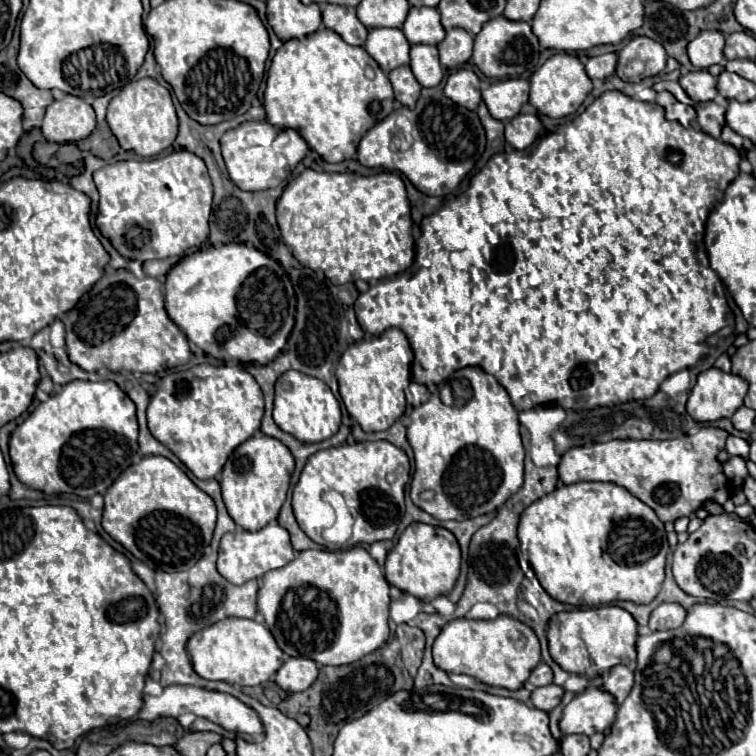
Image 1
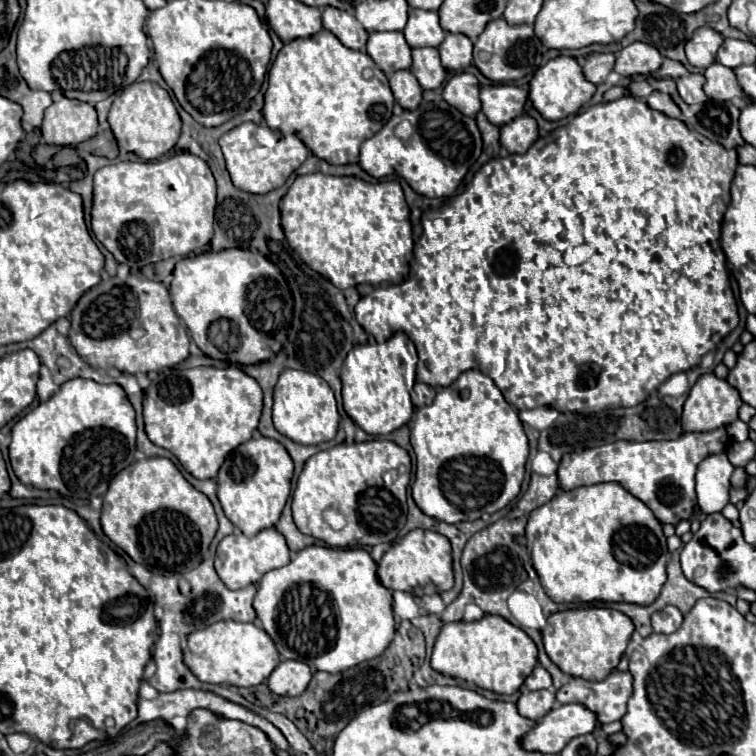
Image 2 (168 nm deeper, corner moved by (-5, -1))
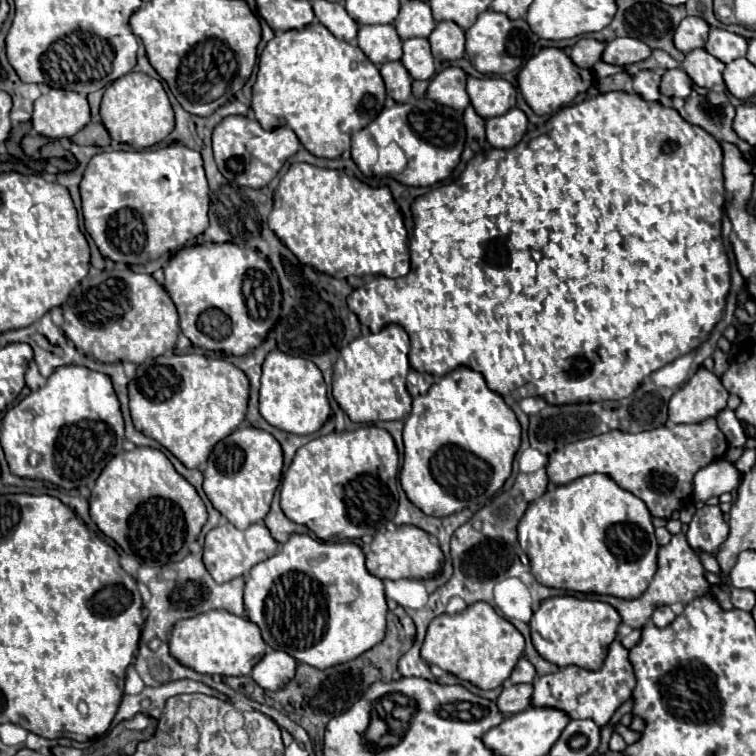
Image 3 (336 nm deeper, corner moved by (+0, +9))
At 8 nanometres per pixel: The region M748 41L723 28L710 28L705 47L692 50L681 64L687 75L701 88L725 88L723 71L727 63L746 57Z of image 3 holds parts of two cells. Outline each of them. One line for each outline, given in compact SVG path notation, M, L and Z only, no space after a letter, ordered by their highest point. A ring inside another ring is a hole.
M711 27L704 50L727 65L737 58L746 57L748 41L729 30Z
M704 48L692 50L685 55L681 64L687 75L701 88L725 88L723 71L725 63L709 54Z

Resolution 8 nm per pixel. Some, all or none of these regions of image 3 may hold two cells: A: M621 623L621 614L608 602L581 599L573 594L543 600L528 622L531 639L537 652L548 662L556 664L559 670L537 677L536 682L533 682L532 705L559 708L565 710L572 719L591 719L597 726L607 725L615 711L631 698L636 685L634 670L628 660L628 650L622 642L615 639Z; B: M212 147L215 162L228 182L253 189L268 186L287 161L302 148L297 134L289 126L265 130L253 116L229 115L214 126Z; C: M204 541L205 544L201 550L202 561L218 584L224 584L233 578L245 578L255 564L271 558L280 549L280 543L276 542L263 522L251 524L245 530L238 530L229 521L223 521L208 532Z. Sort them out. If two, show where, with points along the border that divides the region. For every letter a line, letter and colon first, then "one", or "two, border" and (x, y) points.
A: two, border (615, 639), (608, 646), (604, 661), (598, 669), (586, 669), (574, 664), (559, 667)
B: one
C: one

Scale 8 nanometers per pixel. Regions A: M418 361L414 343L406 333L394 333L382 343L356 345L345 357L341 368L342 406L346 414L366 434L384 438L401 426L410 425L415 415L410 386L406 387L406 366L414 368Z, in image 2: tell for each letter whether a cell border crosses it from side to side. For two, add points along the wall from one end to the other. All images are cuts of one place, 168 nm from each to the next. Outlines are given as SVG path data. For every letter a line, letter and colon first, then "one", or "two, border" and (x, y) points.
A: one

